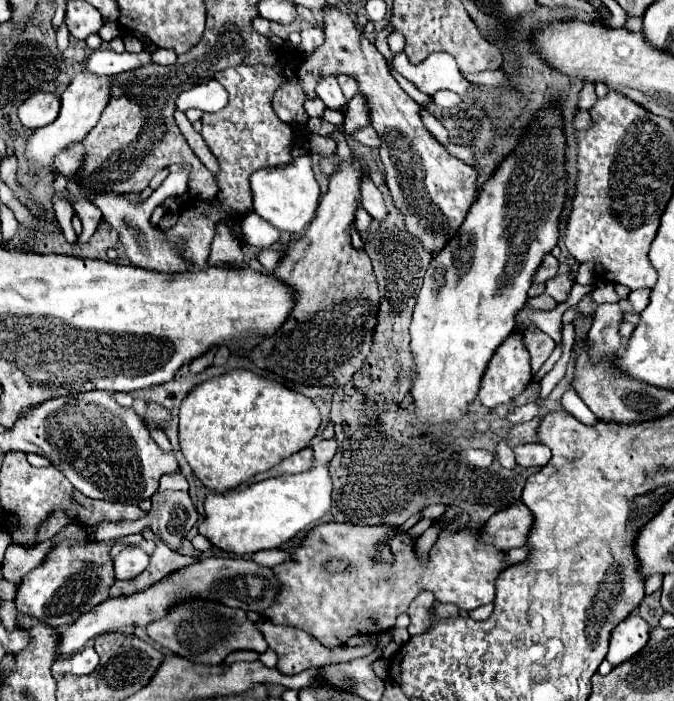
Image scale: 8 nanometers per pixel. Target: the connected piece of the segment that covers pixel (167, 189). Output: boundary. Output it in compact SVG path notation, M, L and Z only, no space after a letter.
M183 168L179 172L171 172L163 180L163 184L141 204L131 204L127 200L127 196L91 196L91 202L103 212L103 218L119 232L131 264L135 264L139 268L155 270L155 272L183 272L183 270L191 270L193 268L183 258L179 258L179 254L175 252L173 246L167 244L167 240L161 234L161 230L153 228L149 224L149 218L151 218L153 210L159 204L163 204L163 200L167 200L169 197L179 197L188 192L189 186L187 186L187 182L189 182L189 174L191 174L191 168Z

